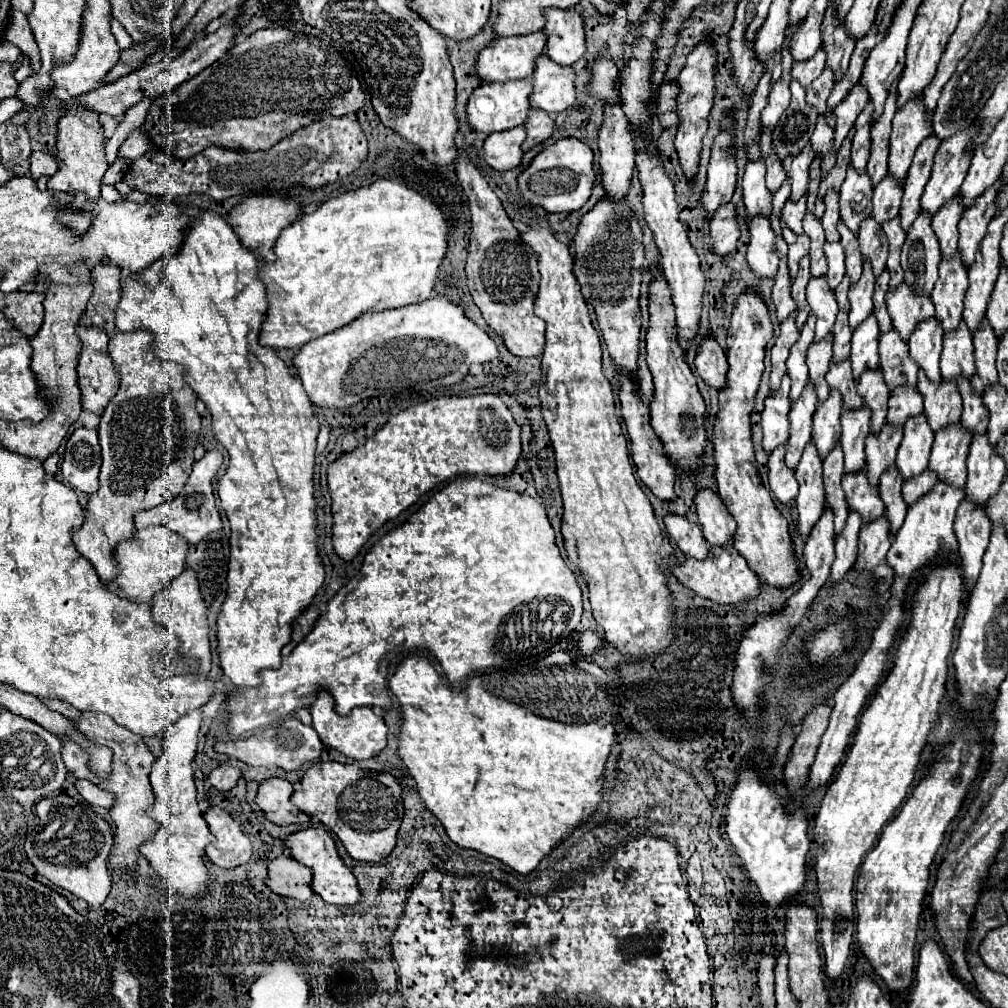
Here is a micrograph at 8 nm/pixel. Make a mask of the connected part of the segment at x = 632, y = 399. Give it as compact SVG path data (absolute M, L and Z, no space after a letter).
M617 373L617 379L619 379L619 385L621 385L621 409L623 409L623 419L625 419L625 425L627 425L627 433L631 437L631 455L633 455L633 461L637 465L637 475L639 479L651 489L651 493L661 499L661 501L673 501L675 499L675 491L673 491L673 485L675 485L675 469L671 467L669 459L665 457L663 449L661 449L661 441L657 439L657 435L653 433L651 425L649 425L649 407L641 395L639 389L635 389L631 377L627 377L625 373Z

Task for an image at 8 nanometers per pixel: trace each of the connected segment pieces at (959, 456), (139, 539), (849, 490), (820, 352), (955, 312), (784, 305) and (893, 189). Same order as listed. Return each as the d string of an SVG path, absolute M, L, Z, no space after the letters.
M949 425L935 433L933 451L929 459L929 467L937 473L941 481L949 481L949 485L963 487L967 477L965 459L969 453L971 433L961 425Z
M149 527L143 531L137 531L133 541L123 541L115 549L115 557L119 563L119 577L117 583L123 589L125 597L137 603L153 603L153 597L167 589L185 569L185 555L187 555L187 543L181 535L171 533L165 527Z
M861 469L861 473L843 475L843 489L847 495L849 509L857 511L865 523L885 513L885 505L879 497L879 487L869 485L865 469Z
M829 333L821 341L813 341L811 347L809 347L809 351L807 351L809 377L811 377L813 385L815 385L819 401L825 401L825 397L829 397L829 385L825 381L825 373L829 371L829 361L833 357L831 345L833 345L833 337Z
M961 253L943 257L939 263L939 279L931 291L935 303L935 317L941 321L945 331L957 329L961 321L961 309L967 289L967 269L961 261Z
M783 257L779 263L779 271L775 275L775 285L773 285L773 303L777 307L777 317L783 321L789 317L791 311L797 309L797 303L791 297L791 275L787 269L787 259Z
M887 173L883 177L883 181L875 185L873 219L877 223L883 223L883 221L897 217L899 207L901 207L901 197L903 197L903 181L899 181L891 173Z

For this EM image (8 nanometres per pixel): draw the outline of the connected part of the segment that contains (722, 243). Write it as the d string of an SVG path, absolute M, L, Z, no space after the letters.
M725 203L721 205L711 221L709 221L709 227L711 227L711 245L713 245L713 251L717 255L727 255L729 251L735 249L735 243L741 235L739 231L739 225L737 225L737 207L735 203Z

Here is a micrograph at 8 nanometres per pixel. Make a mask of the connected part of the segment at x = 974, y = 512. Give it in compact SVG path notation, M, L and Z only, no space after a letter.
M965 497L957 509L955 533L959 541L961 569L963 569L967 587L971 589L981 571L981 559L991 535L991 521L985 509L975 505L969 497Z

